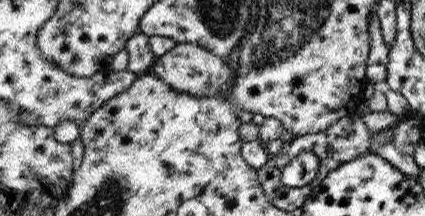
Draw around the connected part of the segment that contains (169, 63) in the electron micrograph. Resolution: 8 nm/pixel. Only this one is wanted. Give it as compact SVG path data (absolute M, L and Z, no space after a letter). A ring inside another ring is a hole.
M194 43L177 44L166 54L157 57L153 64L153 70L155 76L168 83L170 88L190 95L227 93L233 87L234 75L236 75L233 68L225 64L222 58L216 57L209 49Z

